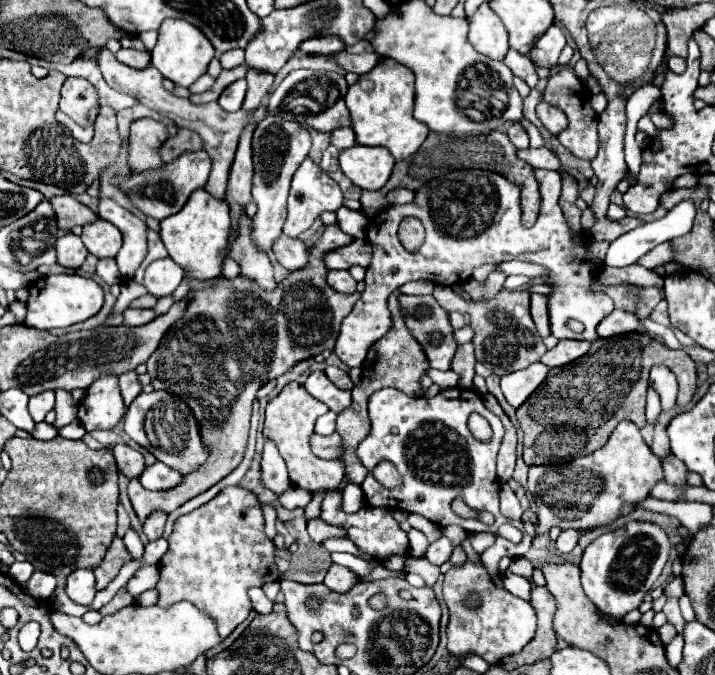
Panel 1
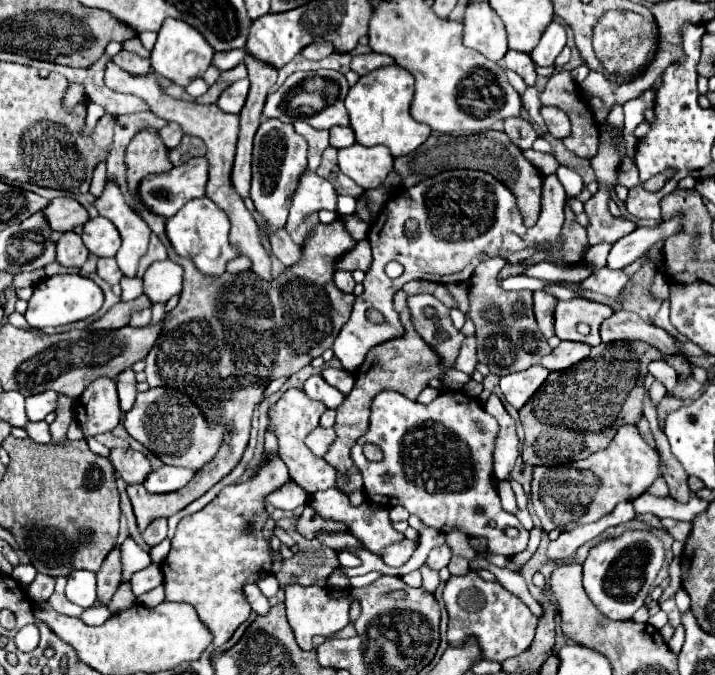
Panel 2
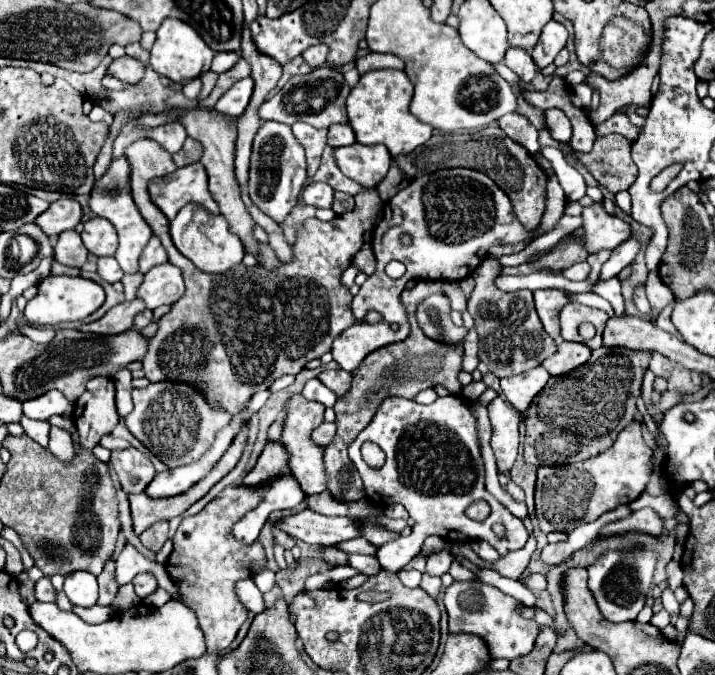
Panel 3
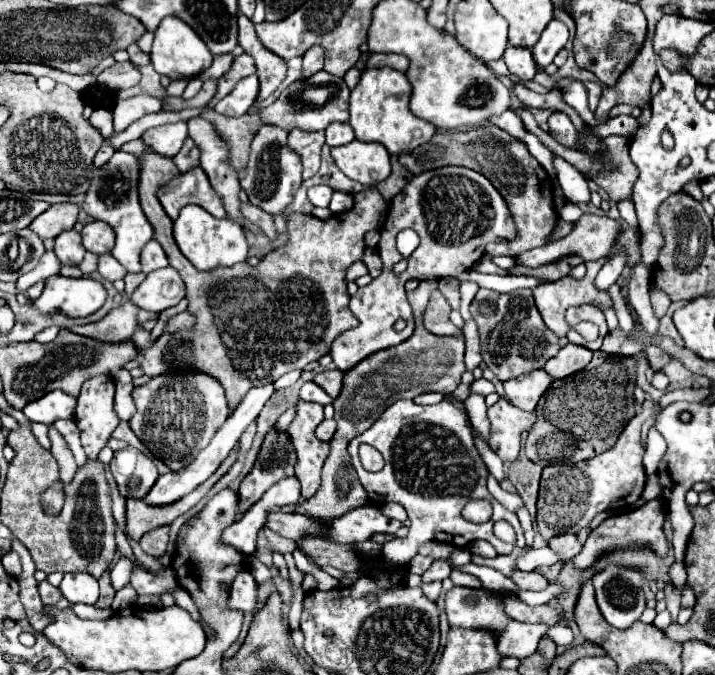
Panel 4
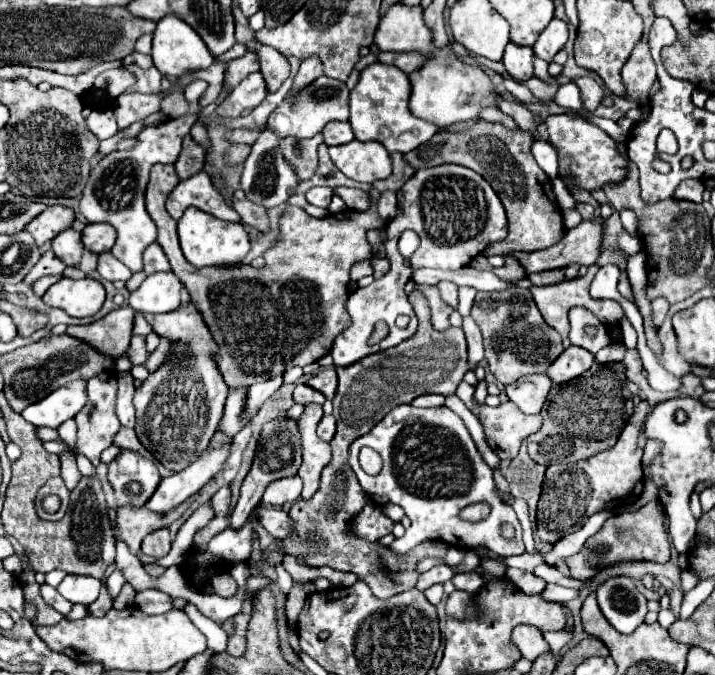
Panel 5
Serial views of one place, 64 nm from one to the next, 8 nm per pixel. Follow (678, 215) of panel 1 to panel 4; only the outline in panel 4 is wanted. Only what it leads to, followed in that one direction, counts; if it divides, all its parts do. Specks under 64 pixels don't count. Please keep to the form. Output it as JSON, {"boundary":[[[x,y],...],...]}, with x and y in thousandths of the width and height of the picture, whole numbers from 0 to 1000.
{"boundary":[[[864,376],[862,382],[850,385],[850,388],[842,394],[842,400],[836,403],[834,418],[831,418],[834,430],[848,433],[848,430],[850,430],[856,421],[862,421],[862,415],[864,415],[864,409],[867,409],[870,397],[873,397],[873,385],[876,385],[876,382],[873,382],[870,376]]]}

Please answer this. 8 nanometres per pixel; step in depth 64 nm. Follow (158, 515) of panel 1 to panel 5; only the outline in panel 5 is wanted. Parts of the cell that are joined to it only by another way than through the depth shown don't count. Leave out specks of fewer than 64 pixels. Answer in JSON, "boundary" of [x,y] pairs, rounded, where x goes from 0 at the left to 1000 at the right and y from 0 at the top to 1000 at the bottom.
{"boundary":[[[224,782],[213,791],[207,791],[199,803],[199,818],[204,824],[213,827],[213,833],[229,827],[238,818],[238,794],[235,794],[235,782]]]}

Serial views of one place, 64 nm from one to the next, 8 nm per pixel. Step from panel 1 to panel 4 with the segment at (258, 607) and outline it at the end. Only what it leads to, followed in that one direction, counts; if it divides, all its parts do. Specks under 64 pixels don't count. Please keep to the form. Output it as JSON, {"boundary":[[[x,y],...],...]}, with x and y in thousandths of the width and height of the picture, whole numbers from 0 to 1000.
{"boundary":[[[347,844],[333,847],[333,853],[324,862],[324,883],[319,886],[319,901],[322,904],[336,904],[336,907],[352,907],[361,904],[361,889],[358,889],[358,859]]]}

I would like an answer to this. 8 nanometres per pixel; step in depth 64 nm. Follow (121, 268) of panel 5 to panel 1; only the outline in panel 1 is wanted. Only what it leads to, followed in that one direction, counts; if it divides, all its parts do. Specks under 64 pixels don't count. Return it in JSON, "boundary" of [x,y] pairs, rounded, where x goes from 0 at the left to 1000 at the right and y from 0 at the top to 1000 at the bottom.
{"boundary":[[[143,382],[137,388],[137,397],[134,397],[134,406],[148,418],[148,421],[168,421],[171,418],[171,409],[165,403],[165,394],[162,394],[162,385],[159,382]]]}

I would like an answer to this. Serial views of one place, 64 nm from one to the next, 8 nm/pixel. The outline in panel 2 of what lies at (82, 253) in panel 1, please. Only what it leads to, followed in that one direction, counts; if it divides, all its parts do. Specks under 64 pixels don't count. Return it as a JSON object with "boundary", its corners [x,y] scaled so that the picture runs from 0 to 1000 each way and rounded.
{"boundary":[[[90,344],[78,359],[78,385],[87,394],[112,397],[123,382],[123,367],[115,361],[115,353],[106,344]]]}

